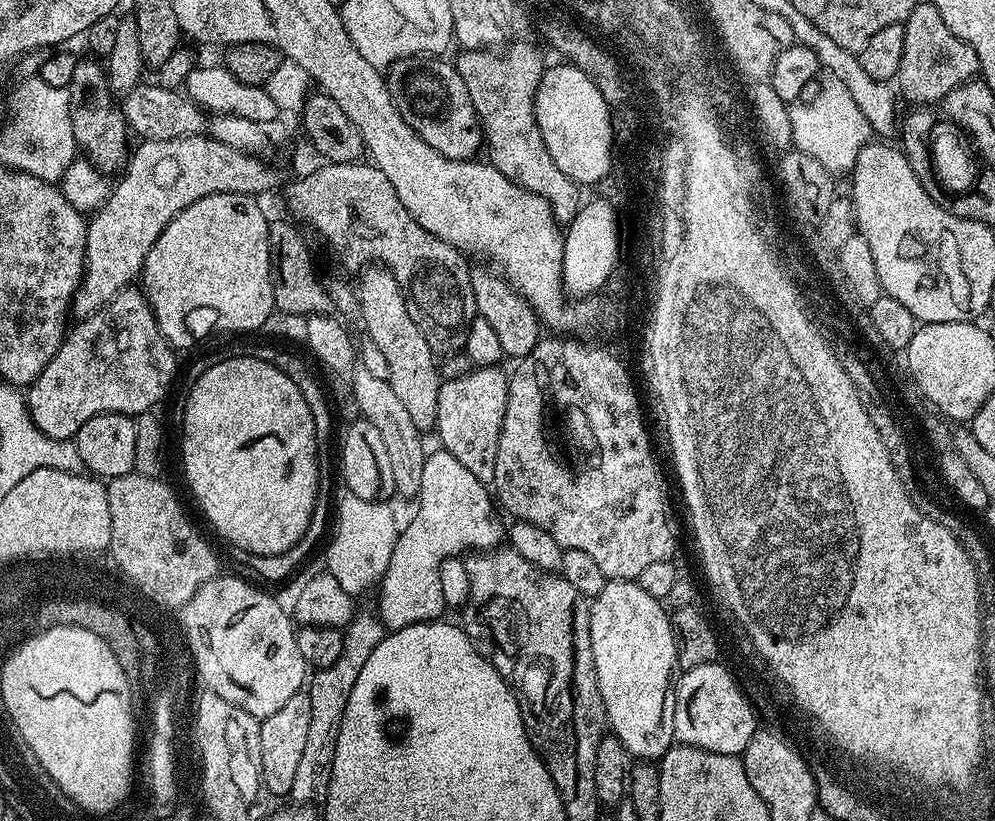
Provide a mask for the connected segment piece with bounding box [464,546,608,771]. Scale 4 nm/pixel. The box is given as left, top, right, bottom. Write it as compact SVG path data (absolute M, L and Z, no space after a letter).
M499 546L491 551L473 551L464 560L464 565L466 574L470 574L466 612L477 616L481 626L488 631L492 639L490 659L500 671L500 677L515 692L526 734L542 758L546 770L594 768L592 756L597 757L598 744L605 733L588 728L588 724L596 724L596 720L607 724L608 715L596 716L596 712L592 712L592 716L588 716L588 704L592 704L592 708L604 705L602 698L596 700L600 691L594 668L572 668L572 636L568 636L568 624L572 624L572 604L578 598L574 586L570 586L564 576L544 572L538 566L526 562L526 558L522 558L522 554L518 554L518 550L511 546Z

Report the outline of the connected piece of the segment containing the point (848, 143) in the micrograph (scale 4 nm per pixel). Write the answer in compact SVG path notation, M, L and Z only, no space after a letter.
M829 79L827 83L813 100L805 99L791 105L792 143L795 151L810 154L810 158L831 172L833 177L840 178L843 172L844 175L851 173L858 154L873 139L874 133L866 118L862 118L862 110L858 110L854 98L850 98L846 86L834 79Z

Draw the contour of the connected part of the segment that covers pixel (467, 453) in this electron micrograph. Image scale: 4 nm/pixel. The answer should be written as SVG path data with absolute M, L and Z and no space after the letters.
M503 367L476 368L465 376L445 379L438 390L438 414L435 435L440 435L442 448L458 458L475 478L485 485L494 481L494 466L498 458L498 442L506 414L509 377Z

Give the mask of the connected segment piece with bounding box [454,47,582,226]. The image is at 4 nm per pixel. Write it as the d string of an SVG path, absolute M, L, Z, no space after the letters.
M511 48L503 54L492 50L461 51L461 56L454 60L456 73L462 82L466 82L470 102L476 117L480 119L484 134L483 147L486 152L488 148L487 163L510 178L519 188L541 196L548 203L557 224L567 226L581 208L581 189L575 180L554 166L554 158L550 158L550 150L546 150L542 130L538 130L536 91L546 64L540 61L539 54L532 48Z

